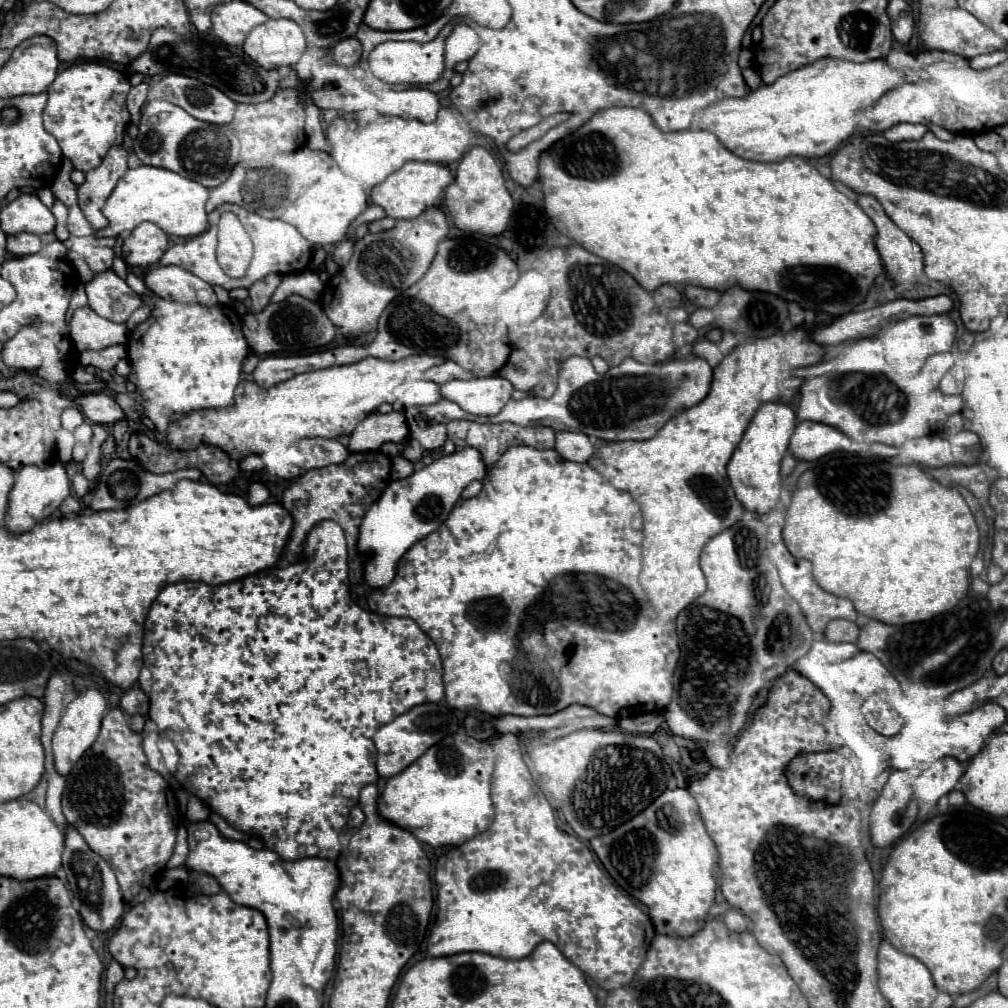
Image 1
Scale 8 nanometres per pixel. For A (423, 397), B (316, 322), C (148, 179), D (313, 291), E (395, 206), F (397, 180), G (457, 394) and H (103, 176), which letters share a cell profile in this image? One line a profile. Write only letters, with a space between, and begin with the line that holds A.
A
B
C
D
E F
G
H

